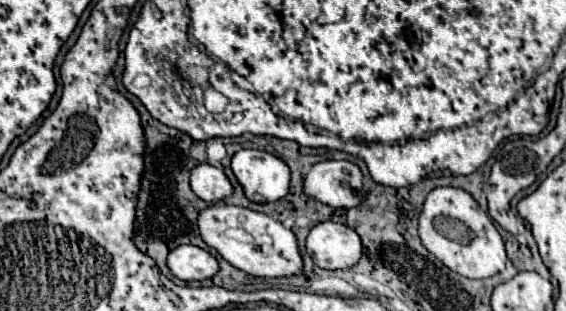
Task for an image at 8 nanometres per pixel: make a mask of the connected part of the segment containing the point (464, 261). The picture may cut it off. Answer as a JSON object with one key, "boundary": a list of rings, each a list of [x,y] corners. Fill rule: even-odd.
{"boundary":[[[441,186],[427,194],[425,206],[419,214],[419,238],[437,260],[461,276],[491,278],[505,270],[507,254],[501,234],[489,214],[479,208],[477,200],[461,188]]]}

